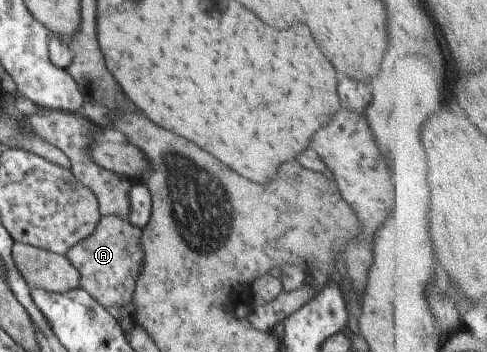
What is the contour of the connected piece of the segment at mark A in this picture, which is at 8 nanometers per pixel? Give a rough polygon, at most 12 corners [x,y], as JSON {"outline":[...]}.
{"outline":[[102,216],[65,253],[117,324],[135,319],[142,228]]}

